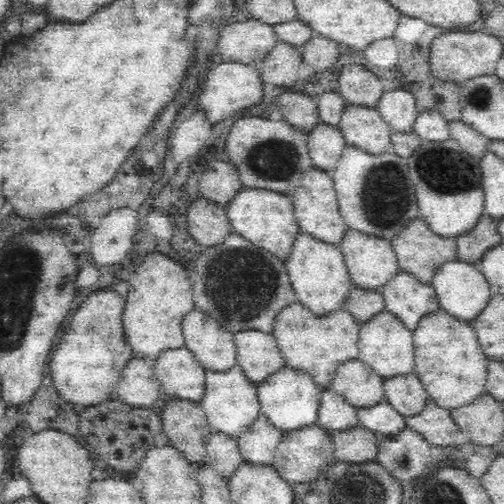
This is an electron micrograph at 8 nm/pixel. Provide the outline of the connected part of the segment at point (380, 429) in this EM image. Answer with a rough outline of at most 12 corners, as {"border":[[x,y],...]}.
{"border":[[388,402],[355,407],[359,425],[380,435],[405,428]]}

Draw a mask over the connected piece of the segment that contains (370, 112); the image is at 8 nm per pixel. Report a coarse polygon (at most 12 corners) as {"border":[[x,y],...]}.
{"border":[[347,105],[336,126],[348,145],[389,150],[392,130],[375,107]]}

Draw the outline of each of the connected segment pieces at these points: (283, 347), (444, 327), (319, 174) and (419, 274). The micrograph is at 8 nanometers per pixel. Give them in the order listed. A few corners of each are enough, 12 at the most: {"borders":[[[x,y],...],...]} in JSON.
{"borders":[[[296,302],[270,333],[285,366],[326,389],[358,359],[344,308],[318,316]],[[443,308],[412,330],[414,368],[447,409],[485,391],[474,327]],[[309,168],[290,196],[299,231],[336,246],[347,230],[329,174]],[[420,216],[389,241],[399,270],[429,282],[457,259],[454,237]]]}

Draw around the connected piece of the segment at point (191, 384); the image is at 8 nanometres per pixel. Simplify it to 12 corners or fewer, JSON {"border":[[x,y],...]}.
{"border":[[184,345],[151,361],[161,390],[198,401],[205,368]]}

